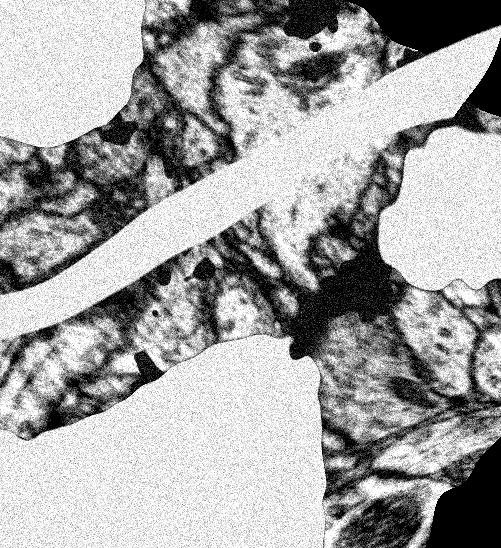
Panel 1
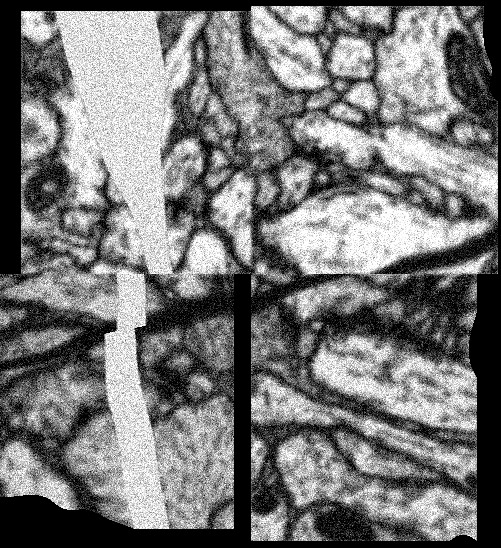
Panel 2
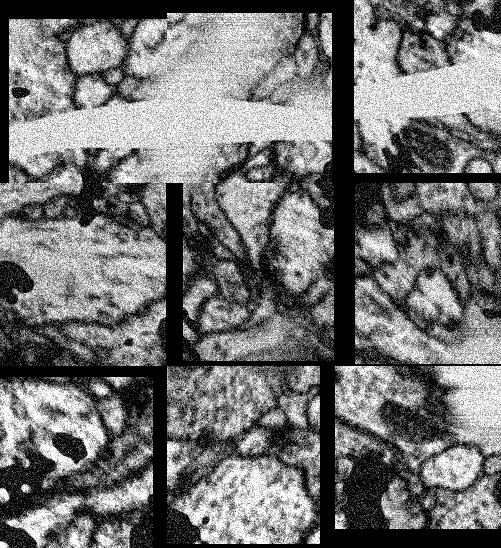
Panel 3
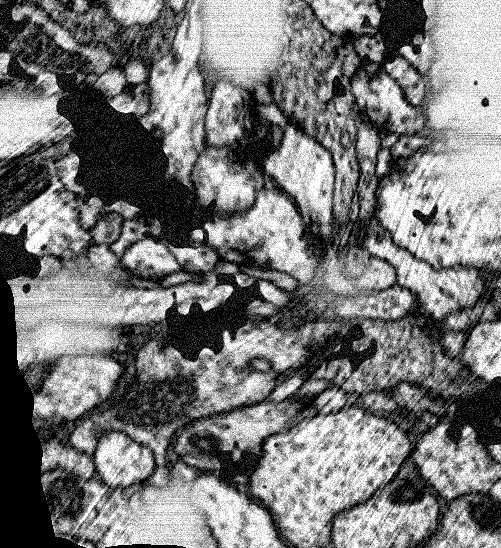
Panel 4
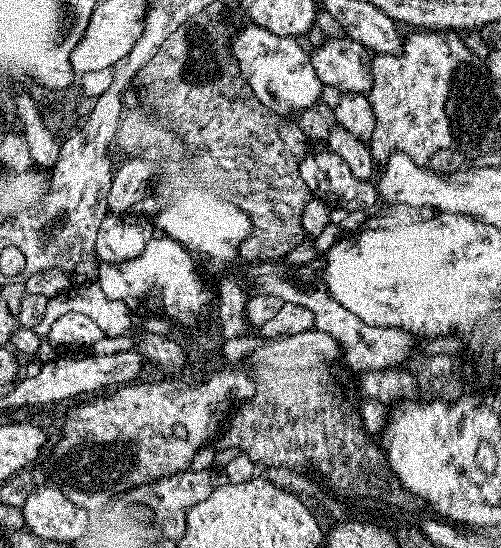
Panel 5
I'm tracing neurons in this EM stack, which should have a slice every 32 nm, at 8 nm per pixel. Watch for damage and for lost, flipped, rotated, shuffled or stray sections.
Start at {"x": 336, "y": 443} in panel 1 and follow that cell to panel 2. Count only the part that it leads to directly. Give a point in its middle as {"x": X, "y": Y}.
{"x": 199, "y": 49}

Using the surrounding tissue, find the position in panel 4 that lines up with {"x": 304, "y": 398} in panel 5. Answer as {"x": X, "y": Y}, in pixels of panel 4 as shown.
{"x": 399, "y": 343}

